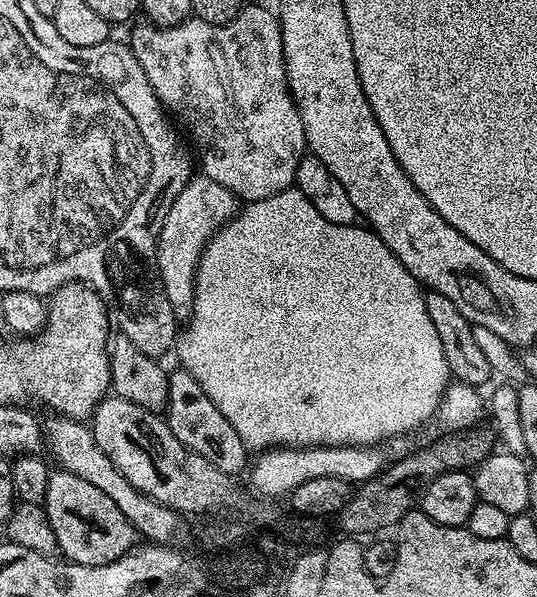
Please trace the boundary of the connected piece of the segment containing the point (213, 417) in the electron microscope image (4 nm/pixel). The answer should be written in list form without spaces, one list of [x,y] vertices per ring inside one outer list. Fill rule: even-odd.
[[[181,367],[175,369],[175,373],[169,374],[170,402],[164,411],[164,420],[170,426],[172,435],[176,435],[180,443],[187,445],[193,453],[199,453],[201,457],[208,459],[220,471],[237,475],[242,468],[245,470],[248,446],[242,442],[240,435],[236,435],[236,427],[232,427],[232,423],[224,419],[220,407],[216,407],[216,403],[208,399],[204,387],[196,383],[188,370]]]

